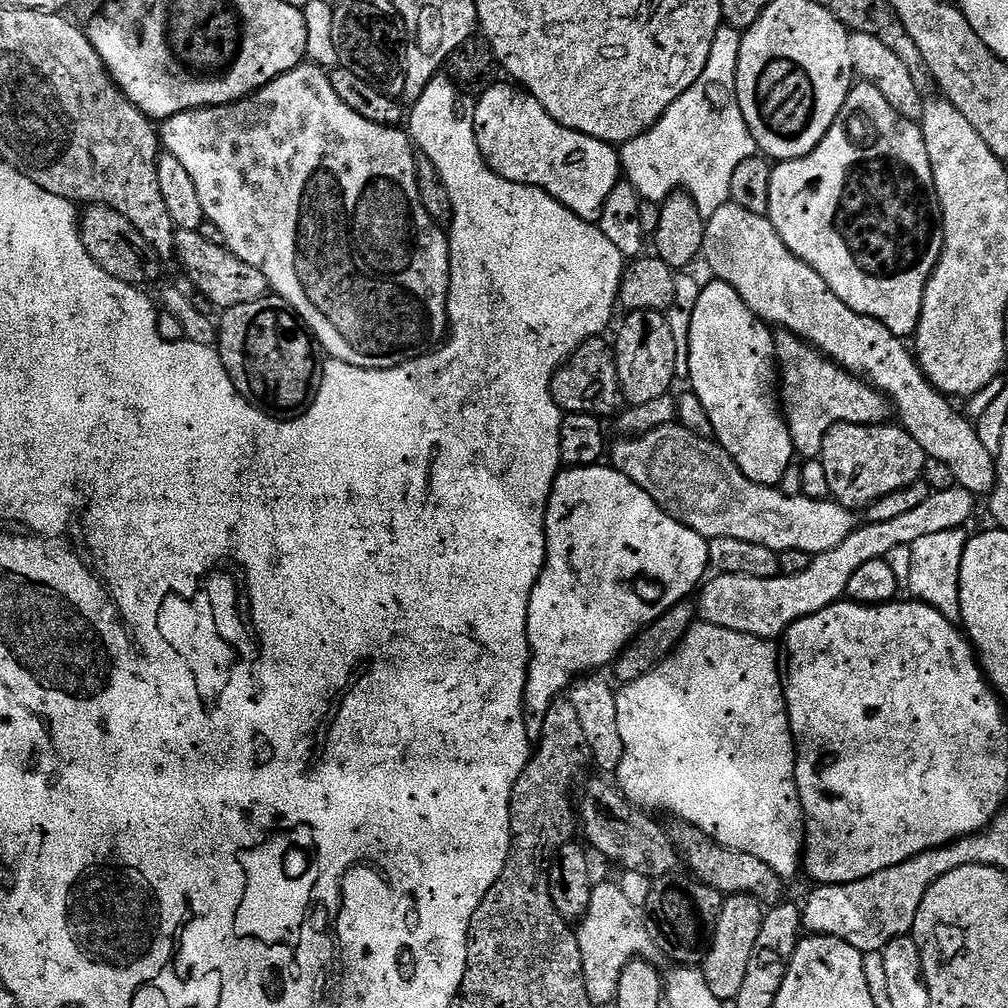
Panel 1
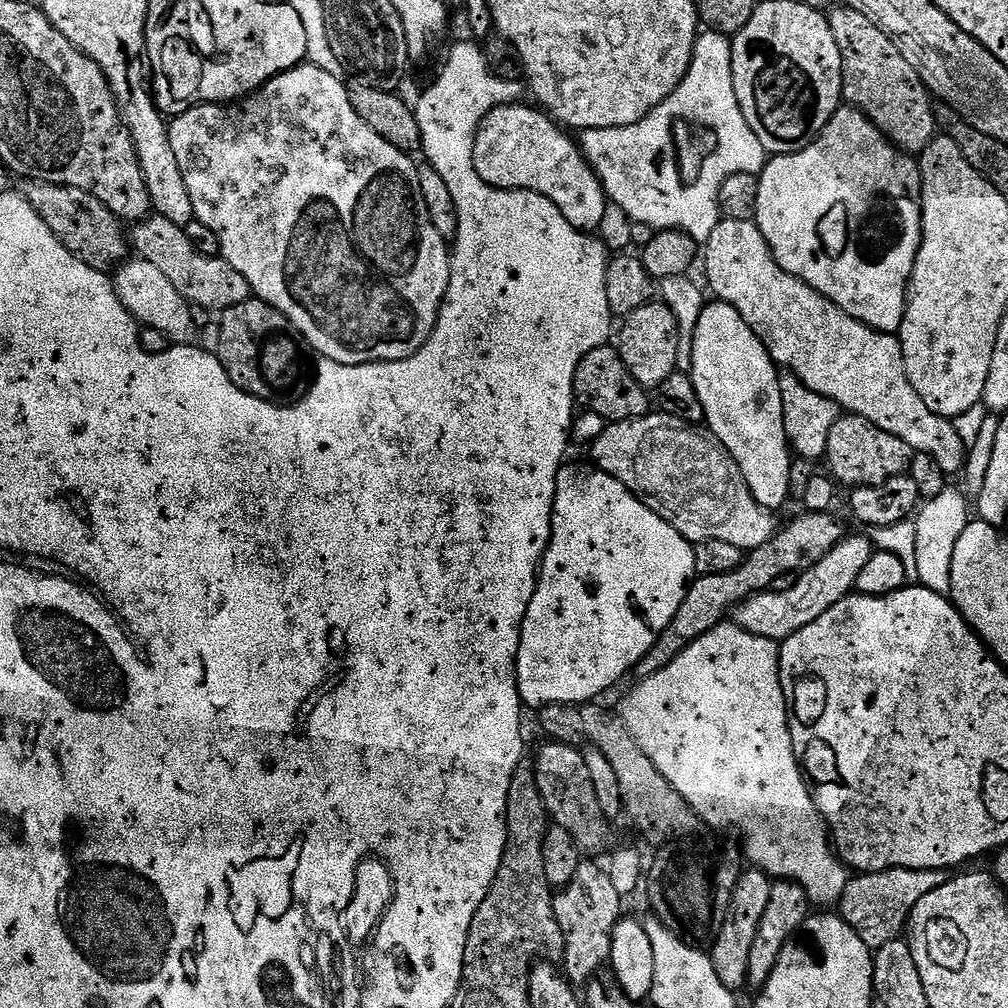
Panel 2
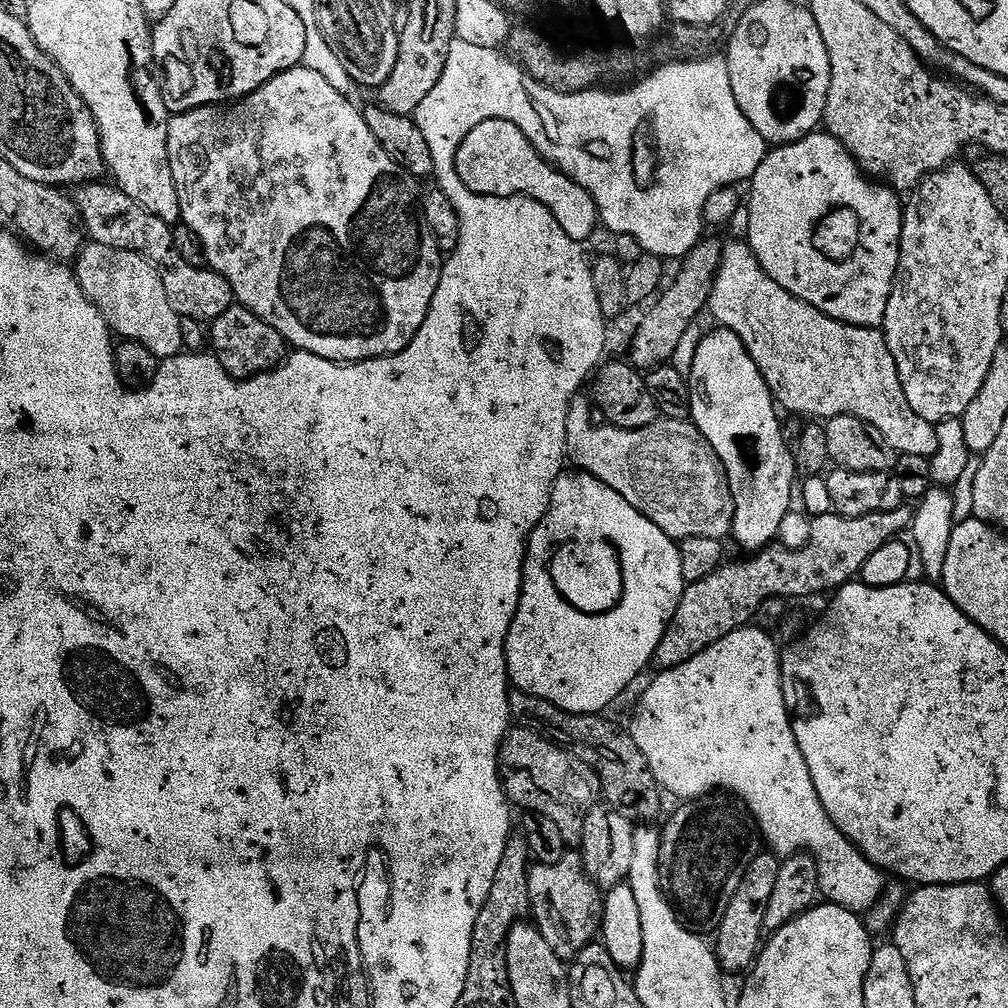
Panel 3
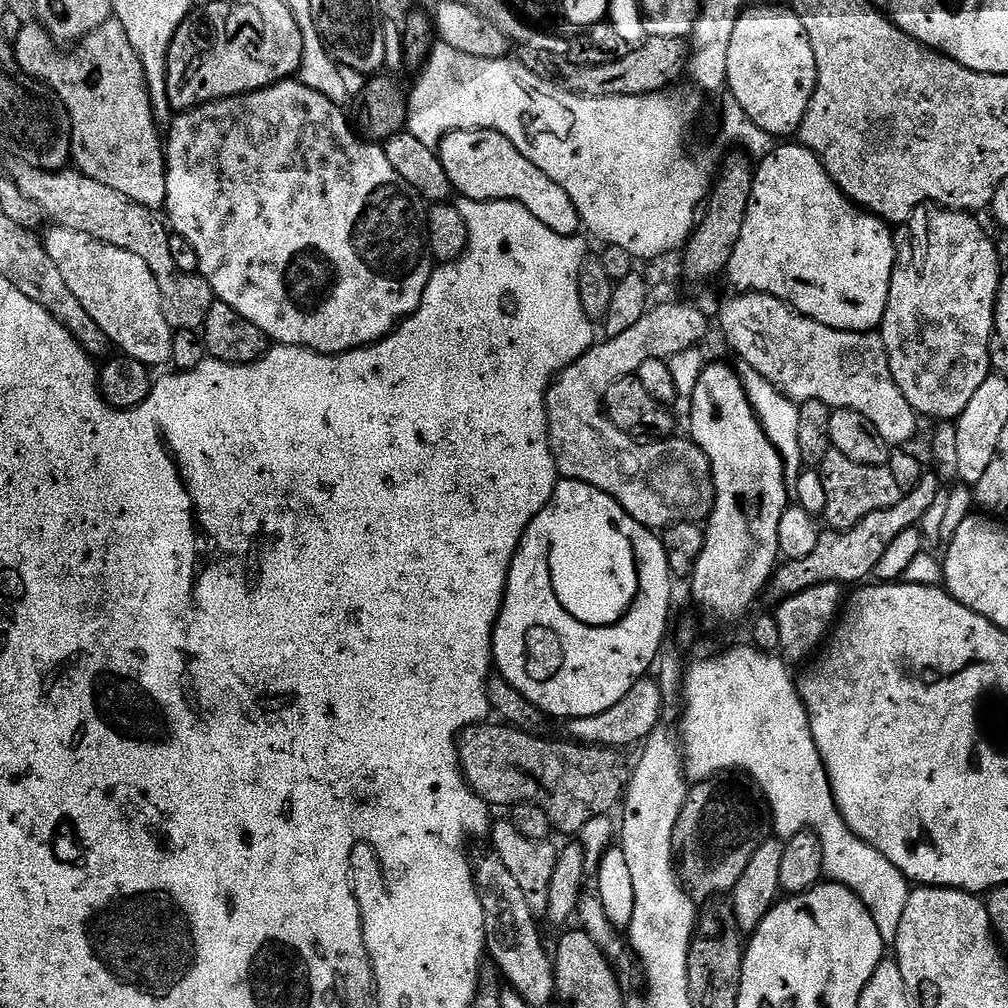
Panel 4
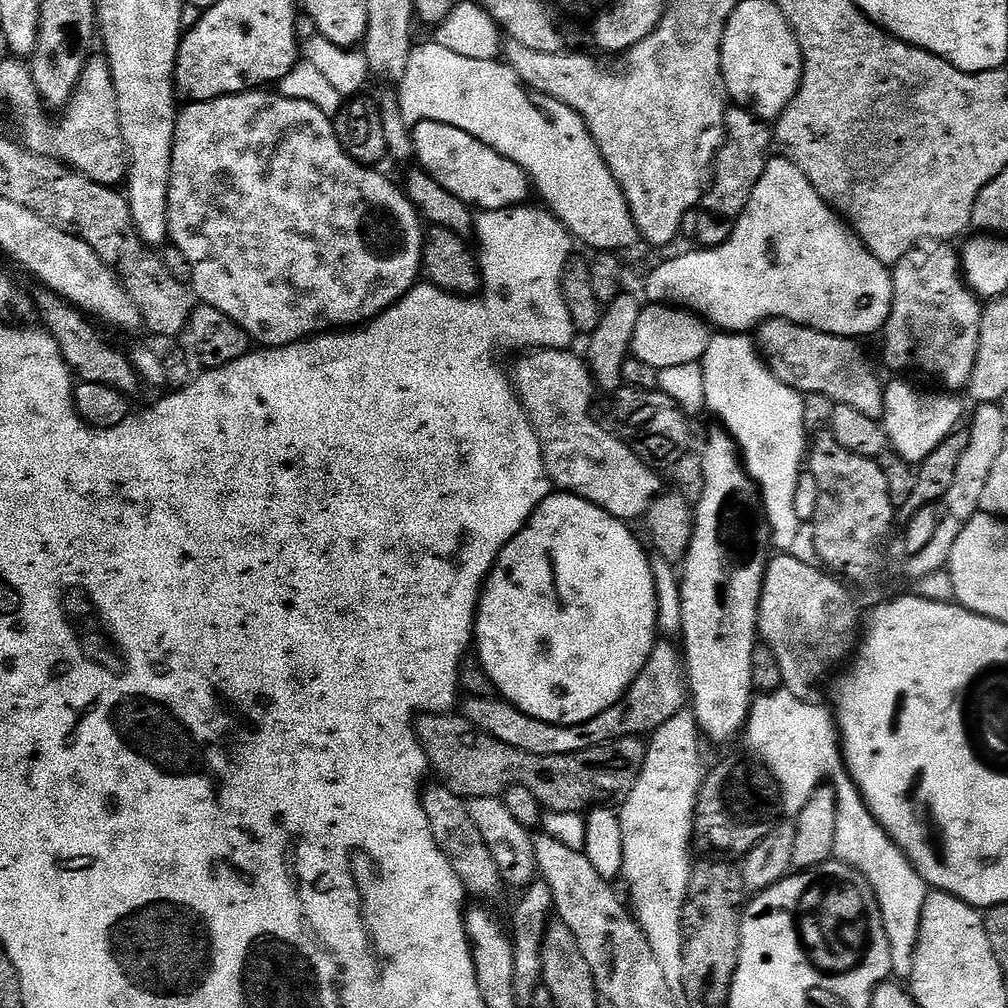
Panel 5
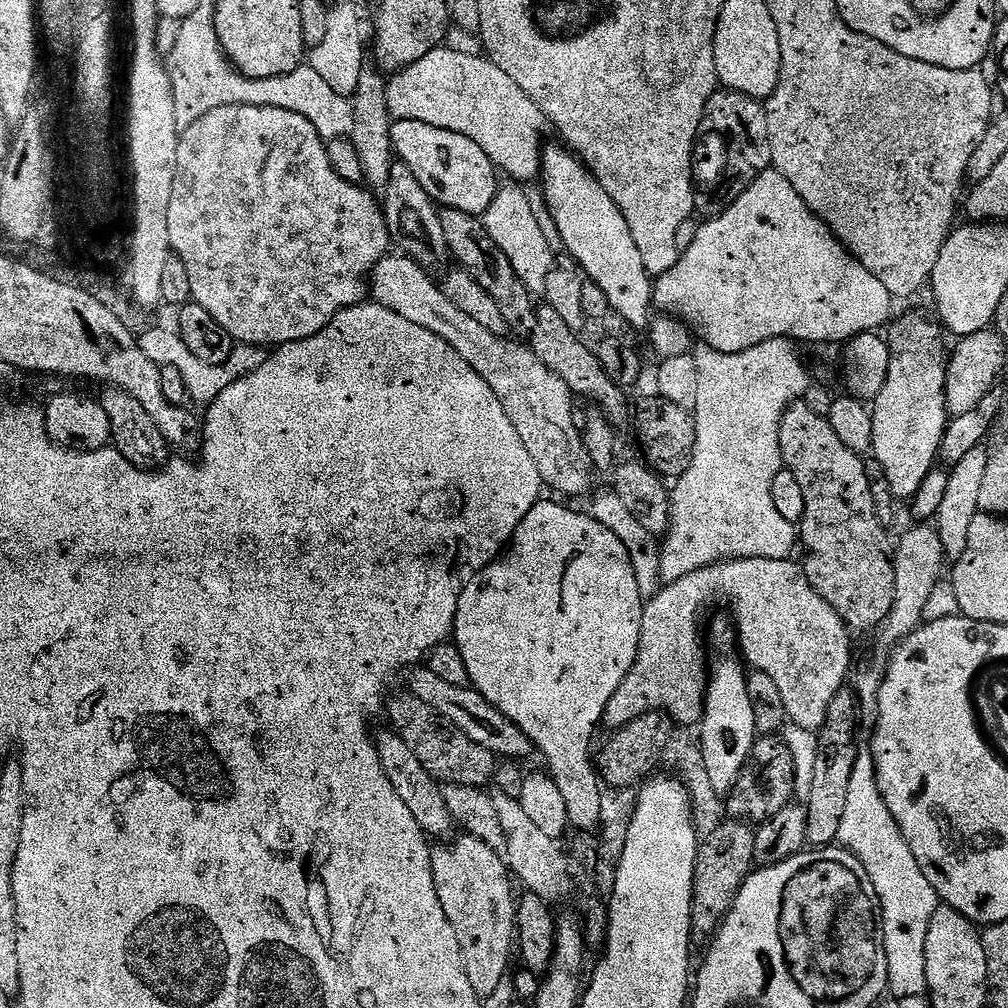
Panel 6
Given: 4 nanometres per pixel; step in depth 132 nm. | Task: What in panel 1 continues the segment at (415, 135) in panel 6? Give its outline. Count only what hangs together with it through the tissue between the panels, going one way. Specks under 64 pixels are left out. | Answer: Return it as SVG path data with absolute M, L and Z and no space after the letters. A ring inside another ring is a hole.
M497 82L479 93L474 110L474 134L482 158L502 178L550 194L578 218L599 221L610 190L621 183L619 151L598 138L562 126L515 83Z

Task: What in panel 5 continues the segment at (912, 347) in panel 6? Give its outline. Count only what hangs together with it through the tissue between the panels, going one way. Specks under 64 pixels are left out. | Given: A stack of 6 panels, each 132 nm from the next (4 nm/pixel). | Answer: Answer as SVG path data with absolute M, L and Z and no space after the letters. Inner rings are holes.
M896 378L893 384L889 383L885 387L882 423L891 451L901 456L906 463L919 466L929 454L938 450L938 446L949 434L961 427L964 404L956 397L959 395L951 391L923 392L904 380L907 379Z

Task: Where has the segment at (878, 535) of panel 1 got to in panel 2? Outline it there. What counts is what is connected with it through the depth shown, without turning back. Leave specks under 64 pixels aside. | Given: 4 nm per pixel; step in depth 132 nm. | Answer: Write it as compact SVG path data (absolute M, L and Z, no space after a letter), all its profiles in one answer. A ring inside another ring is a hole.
M845 535L838 546L834 546L813 568L799 573L790 590L759 592L737 604L734 609L734 623L750 634L783 642L787 636L793 636L798 630L802 630L802 626L810 626L814 618L826 614L830 606L850 595L856 587L862 566L870 562L873 551L873 541L867 535Z

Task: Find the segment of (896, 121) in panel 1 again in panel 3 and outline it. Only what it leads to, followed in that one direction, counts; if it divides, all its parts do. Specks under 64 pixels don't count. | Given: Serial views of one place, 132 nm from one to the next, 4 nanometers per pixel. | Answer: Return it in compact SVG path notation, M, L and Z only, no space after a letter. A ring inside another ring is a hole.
M817 130L793 144L782 144L773 147L765 156L762 166L752 176L750 181L752 193L746 196L746 216L748 212L748 236L746 243L752 247L752 252L758 258L762 270L782 286L782 290L790 290L794 298L822 310L843 324L853 324L859 328L880 328L886 318L886 306L890 302L890 294L896 287L896 271L900 269L900 239L902 238L902 222L904 221L904 204L896 189L888 187L883 182L869 178L862 171L856 159L838 142L838 138L828 135L827 131Z

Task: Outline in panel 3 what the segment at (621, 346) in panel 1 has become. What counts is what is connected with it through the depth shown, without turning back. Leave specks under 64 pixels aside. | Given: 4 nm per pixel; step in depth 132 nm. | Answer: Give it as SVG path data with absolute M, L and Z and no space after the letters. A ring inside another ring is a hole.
M701 239L700 243L694 246L694 250L690 250L687 256L683 257L679 265L680 273L673 278L672 285L670 280L651 305L653 308L641 318L640 325L632 336L632 357L630 357L631 363L637 369L651 370L665 367L671 361L674 350L678 350L678 342L686 334L687 328L701 319L700 311L703 313L707 309L708 299L716 282L716 272L720 269L724 253L724 244L721 241L708 239Z

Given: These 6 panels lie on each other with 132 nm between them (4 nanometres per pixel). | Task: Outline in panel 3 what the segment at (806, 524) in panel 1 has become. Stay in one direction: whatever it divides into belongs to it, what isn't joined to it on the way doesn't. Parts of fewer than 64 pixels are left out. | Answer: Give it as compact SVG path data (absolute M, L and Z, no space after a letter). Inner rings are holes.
M577 394L566 418L566 438L567 455L579 471L589 472L606 482L610 490L618 490L634 510L650 518L671 540L714 538L723 541L724 536L732 536L736 507L726 466L722 466L714 446L706 442L695 424L661 419L639 432L632 432L611 426L596 428L592 416L594 408L589 397Z

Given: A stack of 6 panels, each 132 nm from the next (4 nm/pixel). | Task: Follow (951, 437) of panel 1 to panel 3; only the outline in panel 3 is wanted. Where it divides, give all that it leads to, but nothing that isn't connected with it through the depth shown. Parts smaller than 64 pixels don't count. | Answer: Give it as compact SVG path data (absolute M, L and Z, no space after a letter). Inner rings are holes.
M746 242L724 244L707 311L712 312L719 327L729 328L742 338L750 358L754 358L758 370L762 370L762 378L766 378L772 399L785 413L793 412L796 416L808 416L804 418L815 418L820 422L830 421L835 416L862 418L862 422L870 422L874 430L882 430L882 434L886 434L886 442L890 442L900 456L930 458L938 450L936 425L918 418L918 414L910 410L910 402L906 402L906 390L902 390L898 366L894 362L894 354L890 354L890 346L886 346L883 331L843 324L841 320L830 318L822 314L822 310L794 298L790 290L782 290L782 286L762 270L752 247Z

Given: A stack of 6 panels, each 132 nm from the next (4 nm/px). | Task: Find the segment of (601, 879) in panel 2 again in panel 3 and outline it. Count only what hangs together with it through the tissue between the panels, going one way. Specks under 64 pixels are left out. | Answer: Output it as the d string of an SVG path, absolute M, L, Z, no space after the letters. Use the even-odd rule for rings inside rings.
M569 850L553 864L533 863L528 870L528 885L532 903L530 916L536 929L560 960L575 960L587 944L600 936L600 926L604 922L605 893L597 881L584 871L581 853Z

